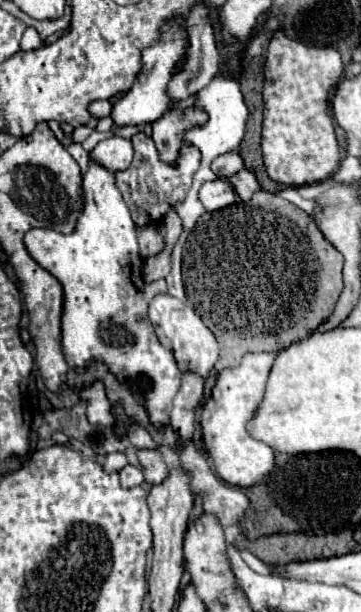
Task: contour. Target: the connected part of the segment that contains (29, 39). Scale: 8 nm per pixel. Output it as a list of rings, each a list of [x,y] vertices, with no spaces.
[[[29,27],[25,33],[23,33],[23,39],[21,39],[21,49],[23,51],[31,51],[31,49],[37,49],[43,41],[39,39],[37,31],[33,27]]]

